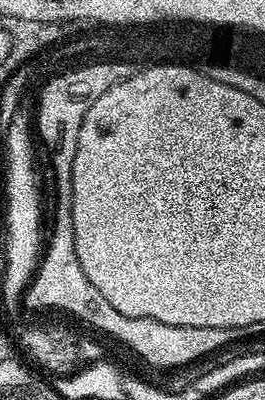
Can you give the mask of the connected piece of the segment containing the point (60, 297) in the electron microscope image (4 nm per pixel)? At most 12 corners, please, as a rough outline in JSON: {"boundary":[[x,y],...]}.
{"boundary":[[57,202],[45,270],[24,305],[66,310],[149,366],[189,366],[246,327],[123,316],[87,280],[73,208]]}

